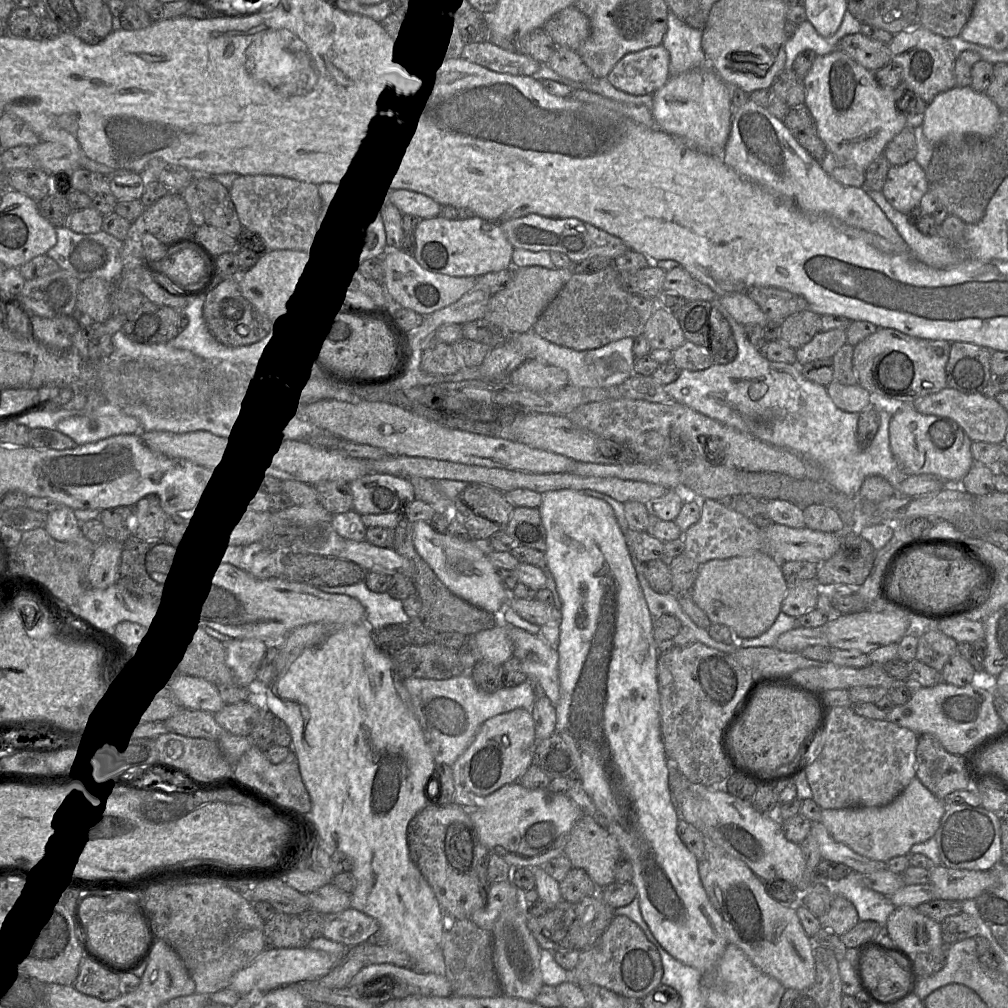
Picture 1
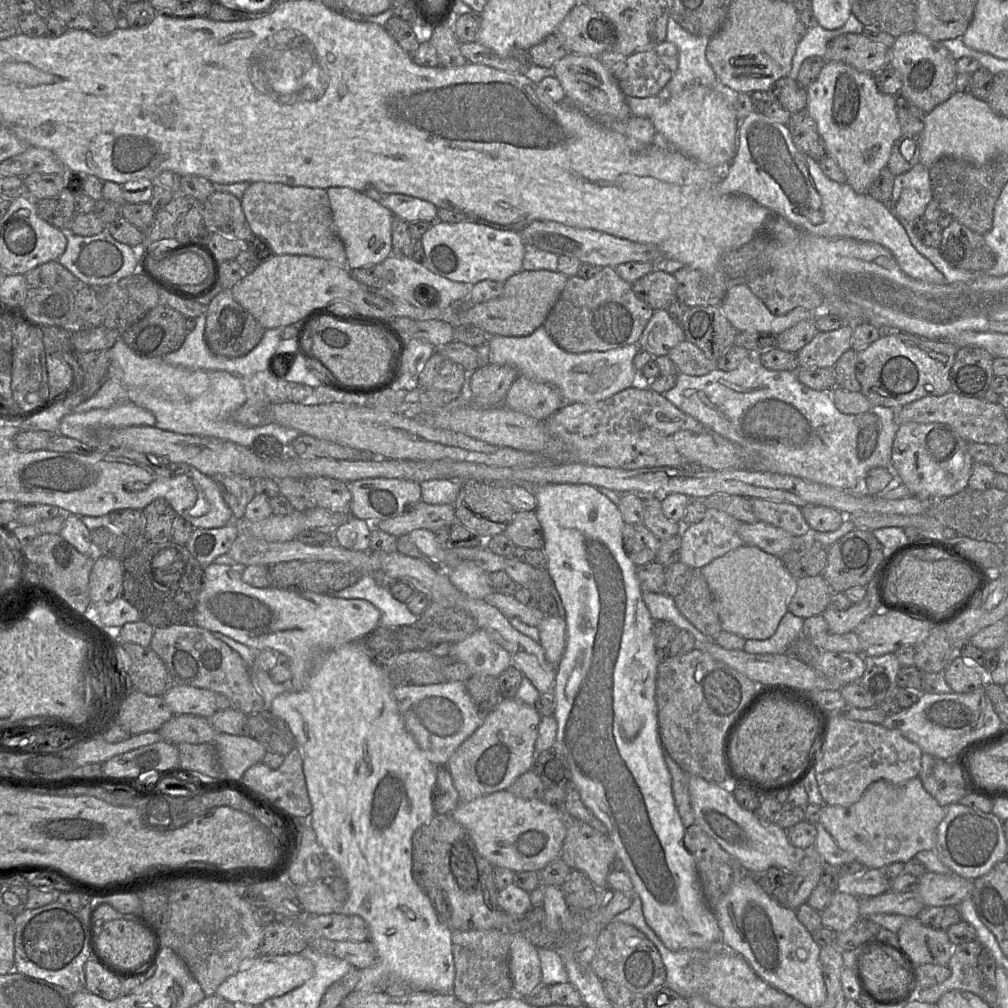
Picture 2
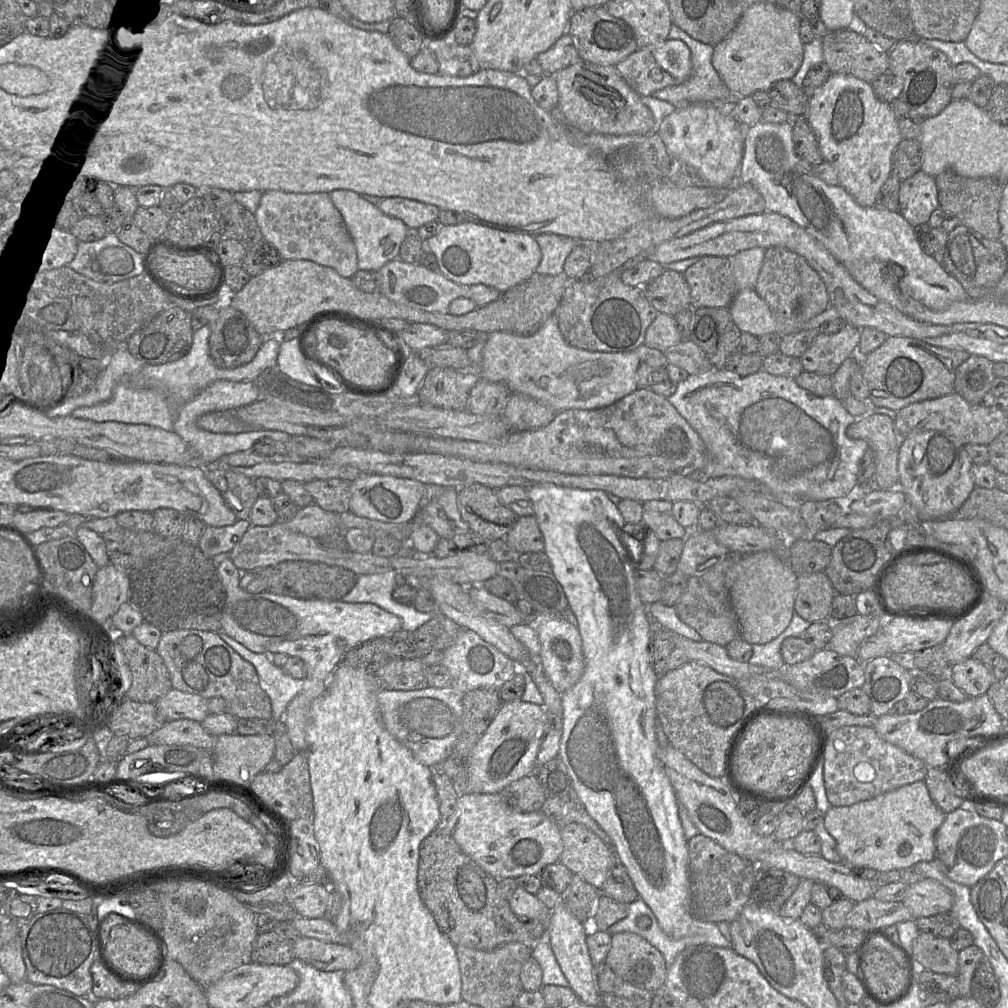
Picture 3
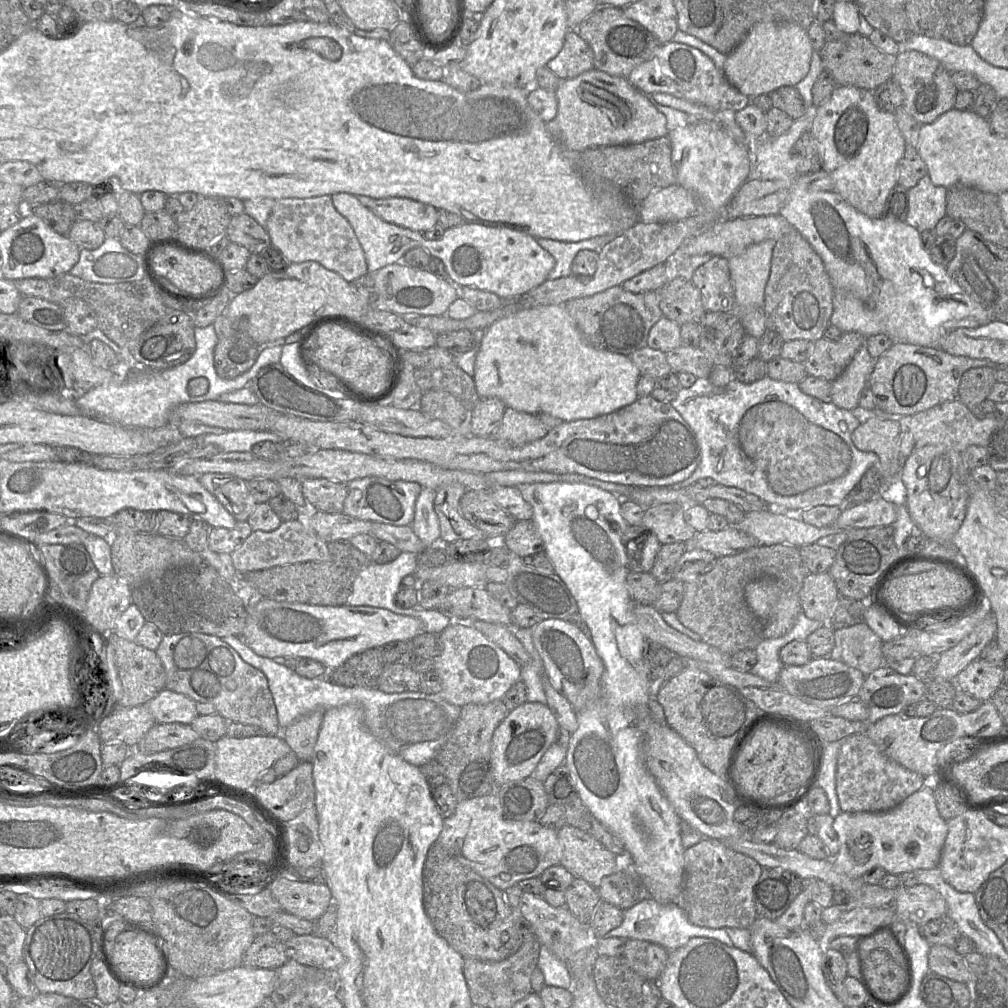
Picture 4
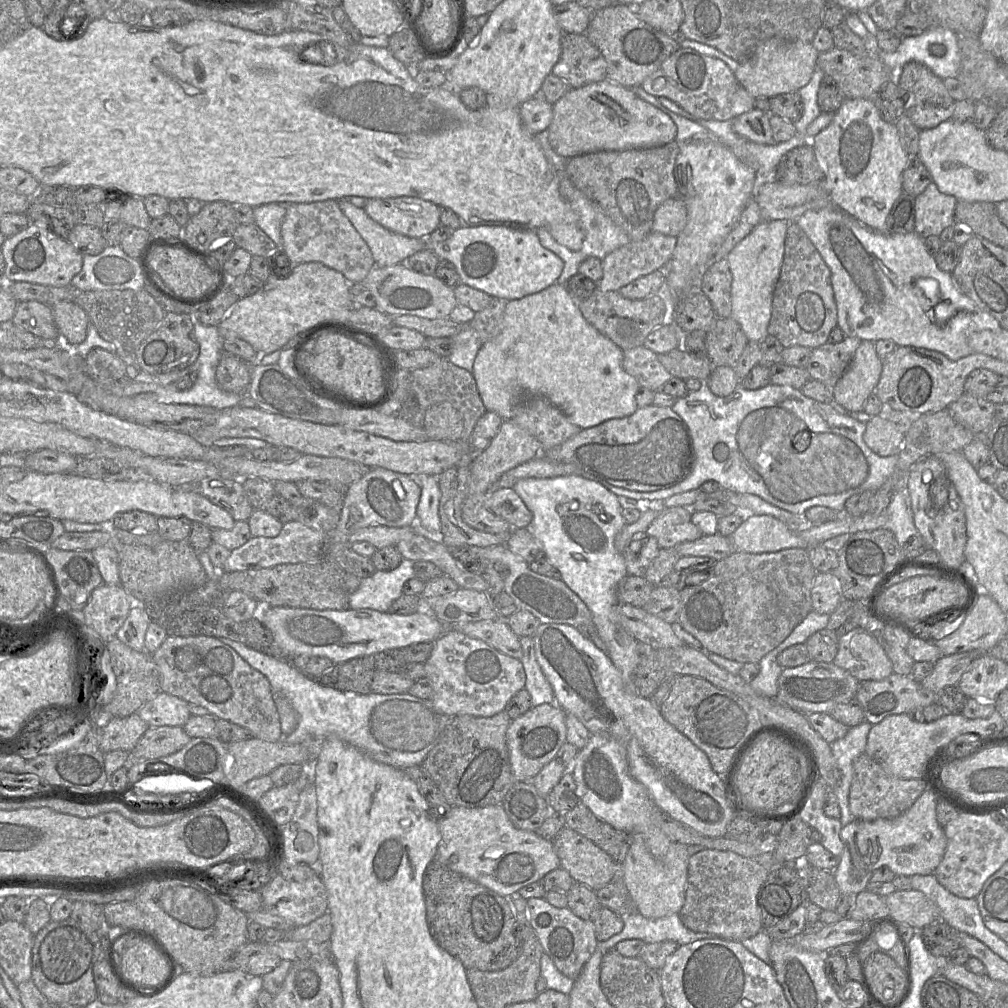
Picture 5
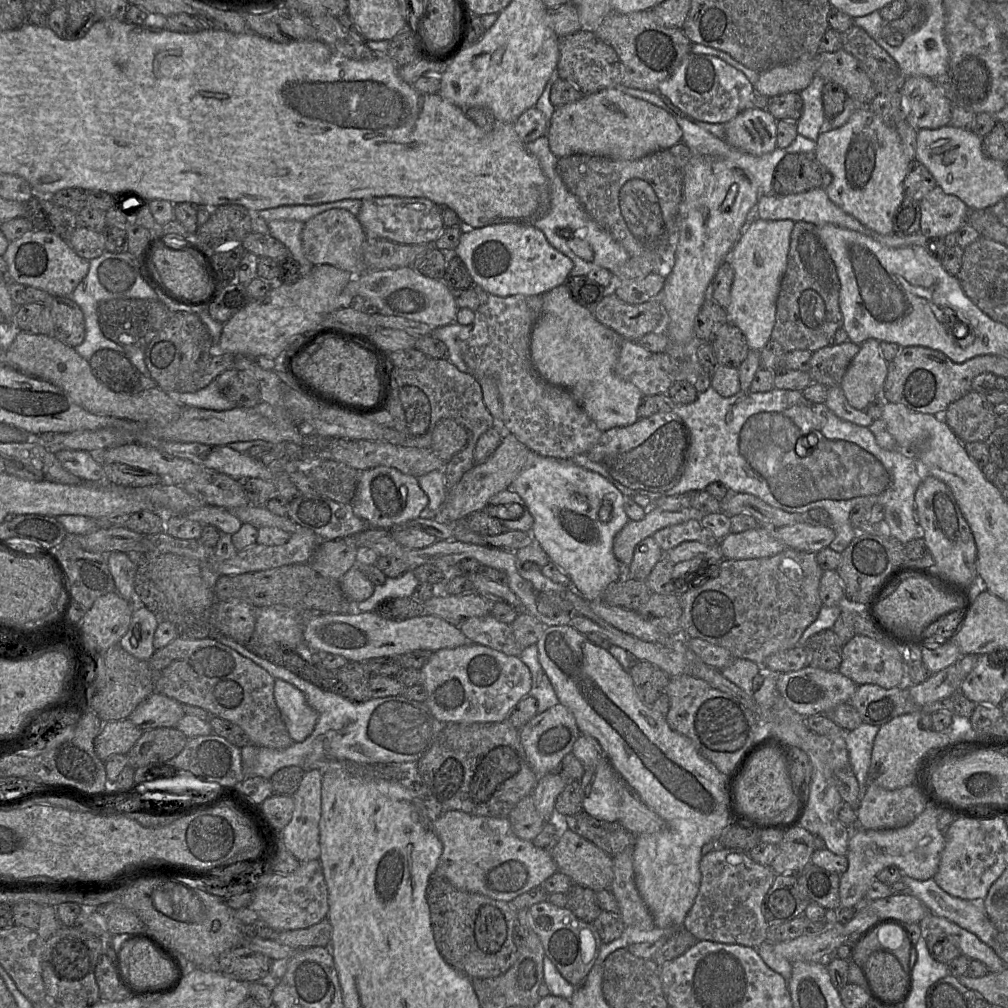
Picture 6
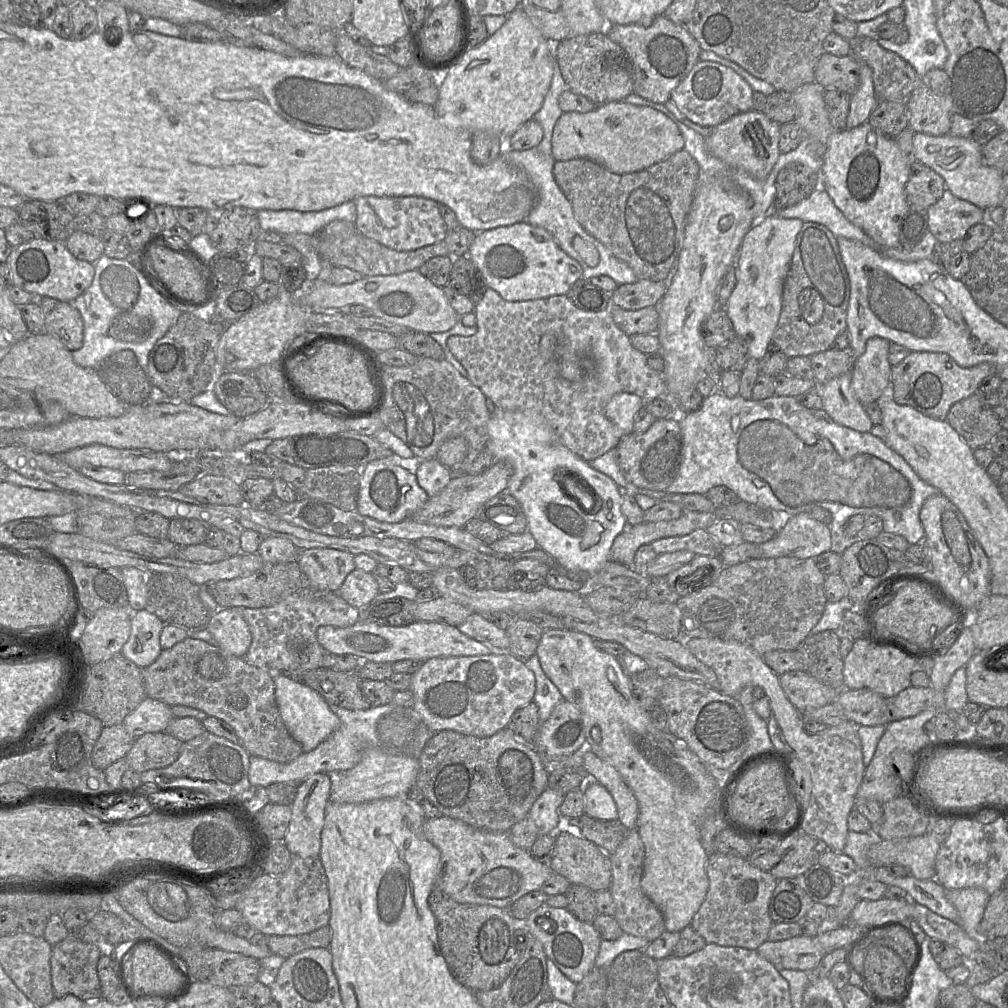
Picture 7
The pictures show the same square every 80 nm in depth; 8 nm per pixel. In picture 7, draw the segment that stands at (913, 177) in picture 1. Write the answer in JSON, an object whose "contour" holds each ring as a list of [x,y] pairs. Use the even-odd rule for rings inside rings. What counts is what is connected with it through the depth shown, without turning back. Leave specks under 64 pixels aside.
{"contour":[[[946,189],[941,199],[926,211],[928,228],[940,243],[963,240],[972,226],[988,222],[987,212]]]}

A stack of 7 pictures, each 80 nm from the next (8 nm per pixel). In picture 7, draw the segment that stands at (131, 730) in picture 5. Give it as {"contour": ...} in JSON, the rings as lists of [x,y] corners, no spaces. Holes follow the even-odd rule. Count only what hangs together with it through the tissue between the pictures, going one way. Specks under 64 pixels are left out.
{"contour":[[[120,725],[105,726],[92,750],[92,763],[105,770],[114,762],[125,758],[134,744],[135,738]]]}

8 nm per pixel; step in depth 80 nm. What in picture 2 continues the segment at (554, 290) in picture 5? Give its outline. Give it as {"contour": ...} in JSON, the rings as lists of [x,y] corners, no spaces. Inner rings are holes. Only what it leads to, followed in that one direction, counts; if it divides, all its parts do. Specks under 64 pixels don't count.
{"contour":[[[542,325],[528,336],[490,336],[489,362],[497,365],[514,367],[519,375],[554,386],[560,391],[564,403],[592,403],[605,400],[638,383],[637,371],[634,367],[633,360],[639,349],[640,346],[637,342],[635,344],[607,351],[571,353],[559,347]]]}

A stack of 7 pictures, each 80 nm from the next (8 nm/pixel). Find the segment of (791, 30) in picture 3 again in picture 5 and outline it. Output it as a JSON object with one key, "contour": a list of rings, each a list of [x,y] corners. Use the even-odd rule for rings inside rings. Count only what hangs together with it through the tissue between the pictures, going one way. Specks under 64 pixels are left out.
{"contour":[[[769,39],[756,47],[751,57],[739,63],[733,71],[738,82],[753,97],[772,98],[776,95],[795,92],[811,79],[819,52],[811,43]]]}

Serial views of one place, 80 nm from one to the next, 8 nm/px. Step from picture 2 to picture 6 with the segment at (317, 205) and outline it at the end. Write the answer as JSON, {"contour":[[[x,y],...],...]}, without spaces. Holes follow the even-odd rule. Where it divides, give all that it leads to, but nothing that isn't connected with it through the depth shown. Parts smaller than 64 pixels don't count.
{"contour":[[[345,209],[324,211],[306,223],[302,230],[302,247],[306,258],[313,265],[328,264],[360,276],[367,271],[364,259],[364,243],[367,235],[356,216]]]}

